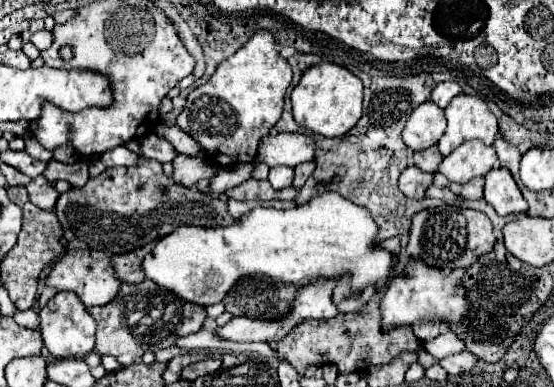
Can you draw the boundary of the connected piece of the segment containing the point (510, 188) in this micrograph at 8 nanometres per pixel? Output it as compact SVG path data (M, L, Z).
M505 167L491 169L485 175L485 201L493 205L499 215L527 211L527 201L523 199L513 175Z

